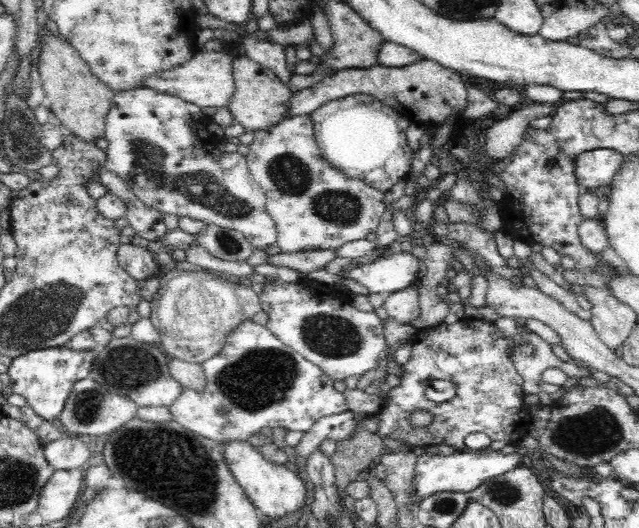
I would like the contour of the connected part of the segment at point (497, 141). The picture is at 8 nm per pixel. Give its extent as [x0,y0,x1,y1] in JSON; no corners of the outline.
[484,103,553,162]

